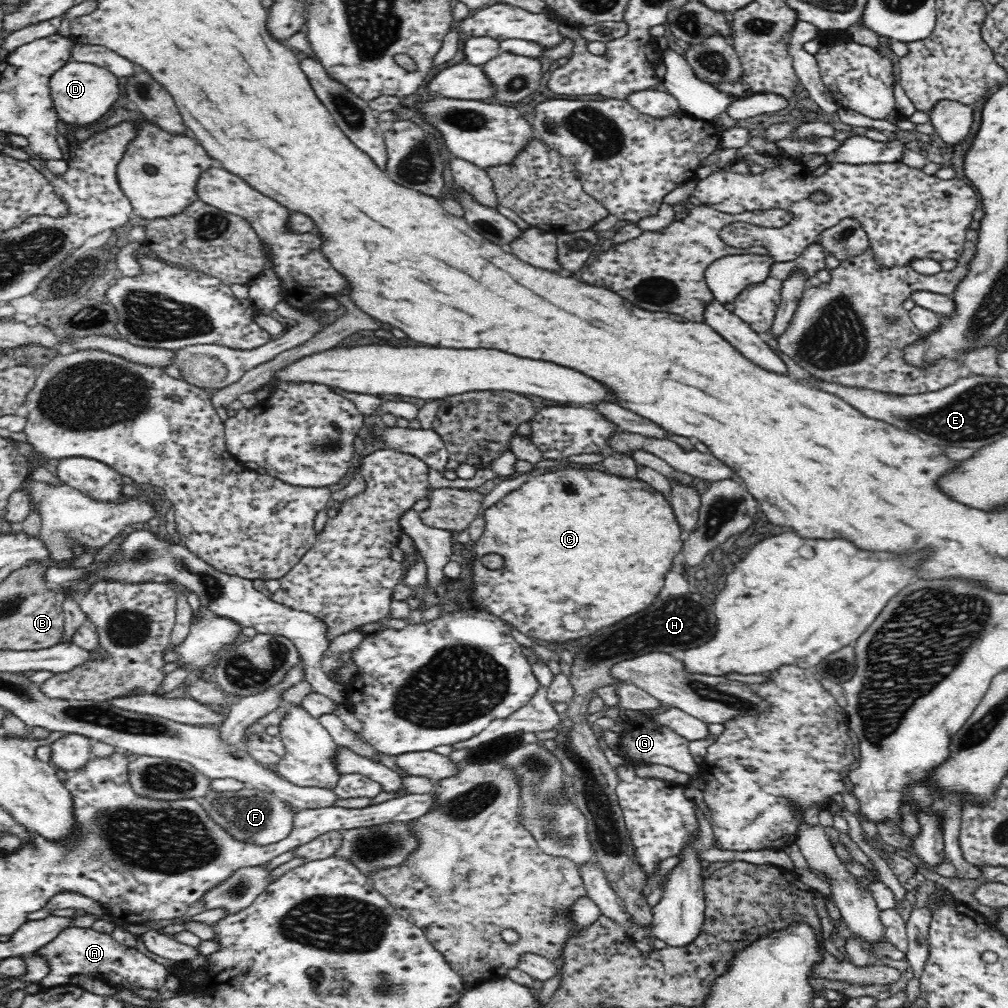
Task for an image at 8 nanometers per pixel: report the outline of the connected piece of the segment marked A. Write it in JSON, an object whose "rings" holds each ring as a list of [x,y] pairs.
{"rings":[[[66,927],[56,938],[37,950],[50,963],[51,972],[38,983],[42,989],[69,984],[69,978],[85,974],[112,986],[146,986],[162,988],[169,969],[134,947],[120,944],[111,934],[97,932],[92,927]]]}

